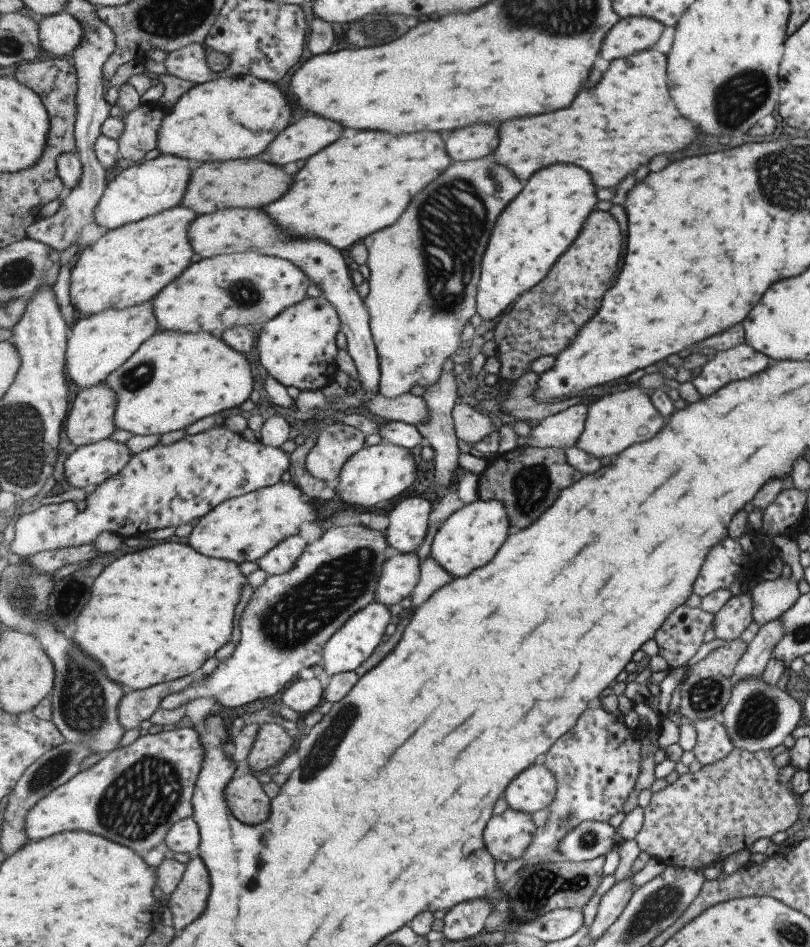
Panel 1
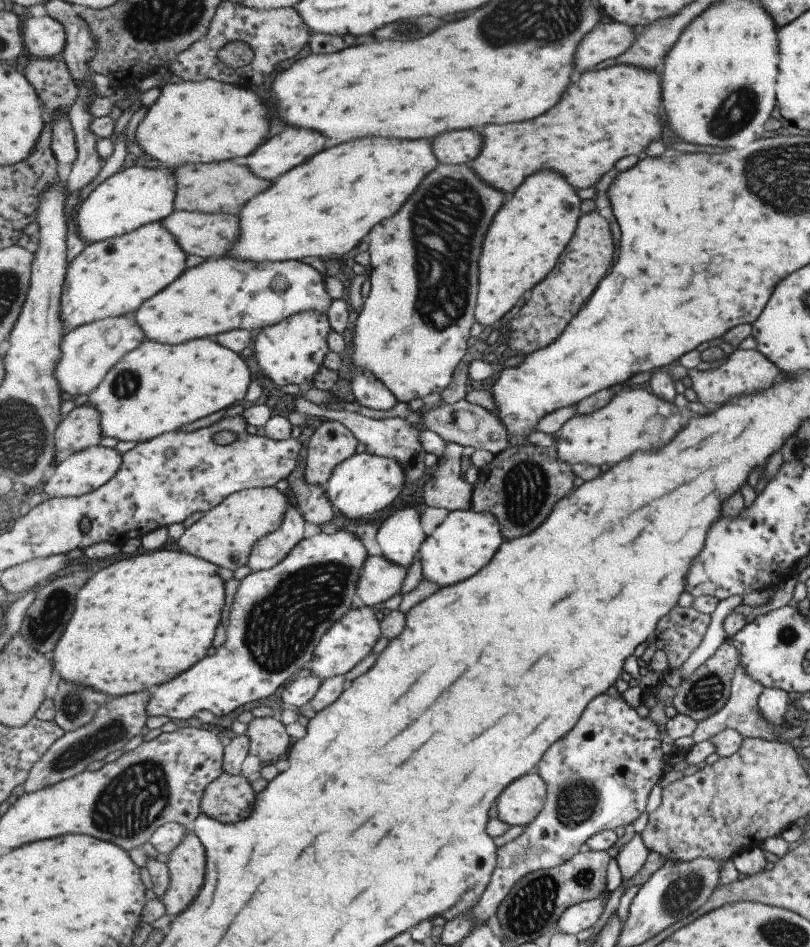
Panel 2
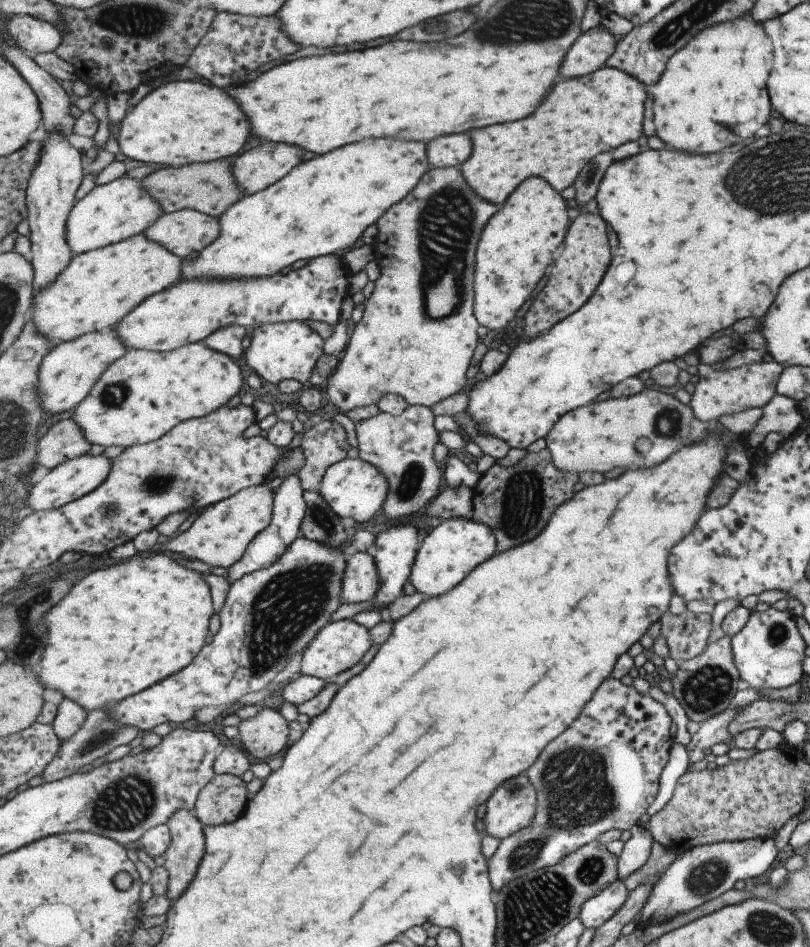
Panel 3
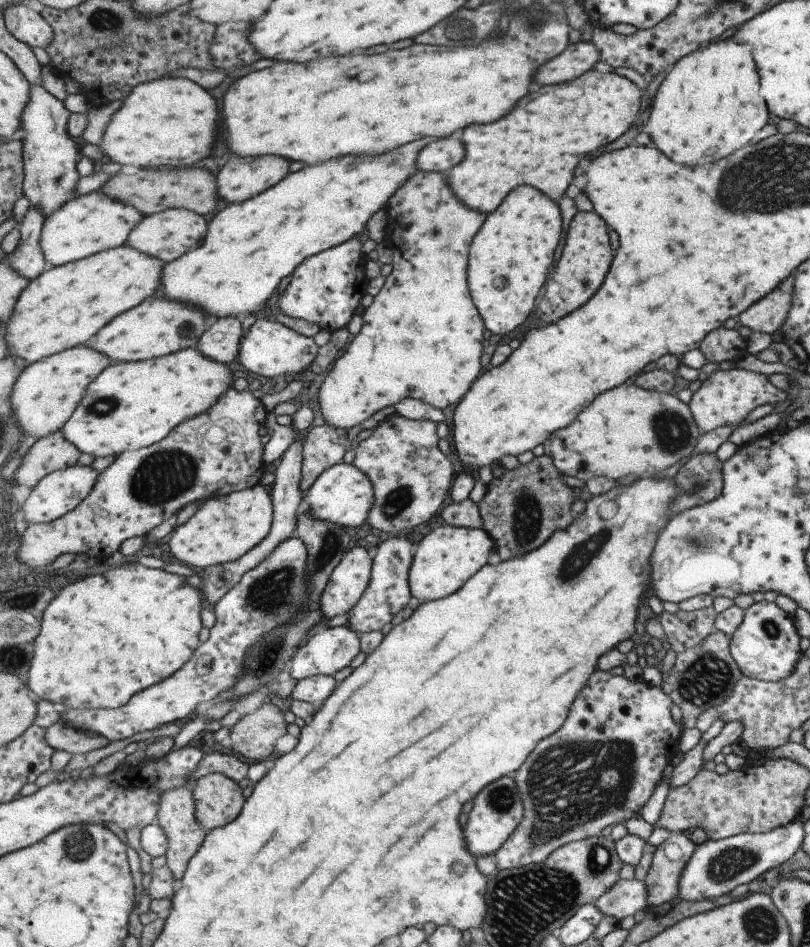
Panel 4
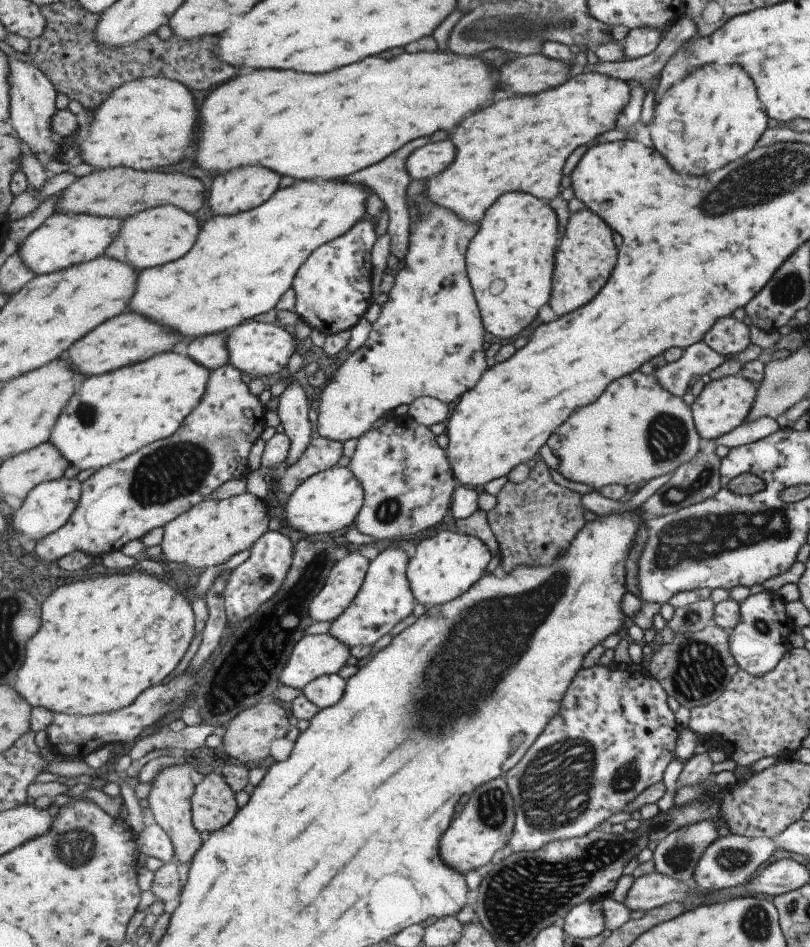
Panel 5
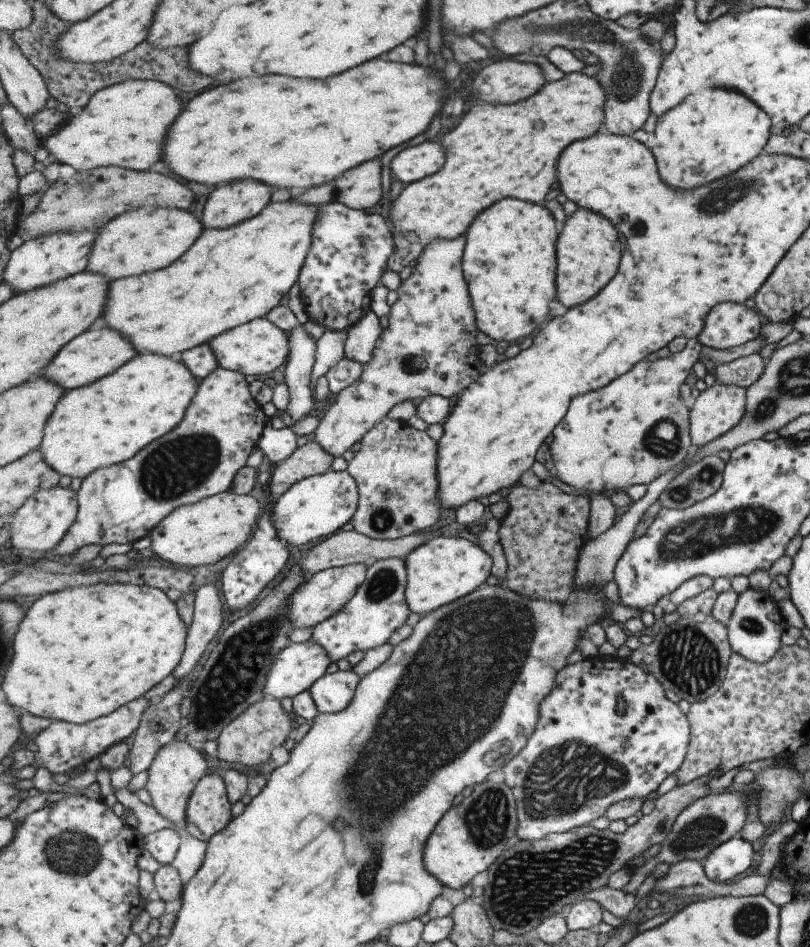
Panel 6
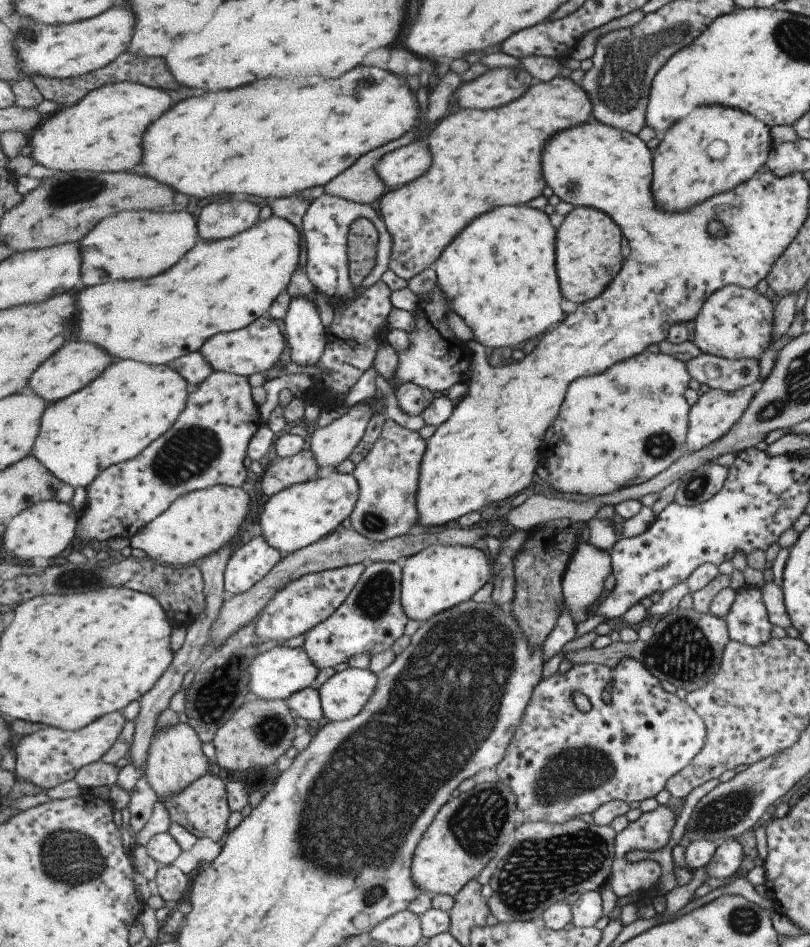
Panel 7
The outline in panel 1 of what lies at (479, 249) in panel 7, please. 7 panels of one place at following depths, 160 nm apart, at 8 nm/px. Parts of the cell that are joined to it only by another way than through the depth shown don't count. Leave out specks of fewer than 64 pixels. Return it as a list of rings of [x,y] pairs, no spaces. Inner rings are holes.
[[[557,164],[536,172],[513,203],[502,212],[499,228],[482,260],[478,314],[482,321],[503,316],[505,310],[541,283],[554,264],[578,239],[595,210],[598,186],[591,174],[575,164]]]

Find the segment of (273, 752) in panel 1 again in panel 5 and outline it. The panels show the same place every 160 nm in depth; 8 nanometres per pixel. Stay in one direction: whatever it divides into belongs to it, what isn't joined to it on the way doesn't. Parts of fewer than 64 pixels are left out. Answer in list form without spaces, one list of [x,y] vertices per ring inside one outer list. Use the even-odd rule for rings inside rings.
[[[263,700],[258,705],[238,714],[222,732],[224,752],[237,758],[243,764],[257,764],[271,755],[274,740],[287,736],[289,732],[289,716],[281,704],[271,700]]]

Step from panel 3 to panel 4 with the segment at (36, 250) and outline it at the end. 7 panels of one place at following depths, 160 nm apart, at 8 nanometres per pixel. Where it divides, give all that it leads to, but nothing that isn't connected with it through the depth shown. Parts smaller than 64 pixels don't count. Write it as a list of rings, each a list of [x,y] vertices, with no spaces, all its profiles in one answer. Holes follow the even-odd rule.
[[[33,86],[31,91],[31,102],[27,105],[22,118],[22,128],[26,132],[24,142],[25,180],[24,196],[30,200],[33,207],[40,207],[42,213],[49,218],[60,208],[66,206],[70,200],[78,196],[78,184],[81,180],[81,173],[78,169],[78,162],[82,156],[80,153],[80,141],[70,135],[68,124],[72,112],[68,106],[68,100],[59,101],[52,96],[45,88]]]

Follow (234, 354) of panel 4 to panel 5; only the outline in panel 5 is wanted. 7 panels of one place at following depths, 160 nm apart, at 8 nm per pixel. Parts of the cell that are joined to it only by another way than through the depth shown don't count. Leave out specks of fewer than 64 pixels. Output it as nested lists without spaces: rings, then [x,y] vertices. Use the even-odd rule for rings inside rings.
[[[231,330],[222,333],[198,336],[188,345],[188,354],[196,363],[202,364],[211,371],[230,362],[228,340]]]

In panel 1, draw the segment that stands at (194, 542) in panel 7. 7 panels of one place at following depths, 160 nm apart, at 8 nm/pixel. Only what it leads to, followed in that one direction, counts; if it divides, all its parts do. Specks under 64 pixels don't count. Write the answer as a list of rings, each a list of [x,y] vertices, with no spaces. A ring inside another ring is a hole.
[[[292,480],[251,491],[221,503],[206,514],[188,537],[189,544],[208,557],[227,559],[243,564],[258,562],[279,543],[301,532],[305,522],[317,522],[319,510],[299,485]]]

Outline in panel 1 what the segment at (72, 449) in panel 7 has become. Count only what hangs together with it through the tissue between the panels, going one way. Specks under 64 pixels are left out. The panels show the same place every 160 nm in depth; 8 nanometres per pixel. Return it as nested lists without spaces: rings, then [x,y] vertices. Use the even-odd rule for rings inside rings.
[[[158,330],[122,367],[114,370],[106,380],[118,394],[115,422],[118,429],[134,435],[159,435],[186,429],[205,417],[223,414],[245,404],[255,390],[255,376],[245,353],[235,350],[222,337],[207,331],[182,333]]]

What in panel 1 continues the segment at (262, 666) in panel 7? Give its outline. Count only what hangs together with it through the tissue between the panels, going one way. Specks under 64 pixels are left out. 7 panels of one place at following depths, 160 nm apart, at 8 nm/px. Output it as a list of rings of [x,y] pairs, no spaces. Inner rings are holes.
[[[375,601],[352,616],[327,642],[324,648],[322,665],[326,674],[335,676],[339,673],[356,671],[381,644],[387,626],[394,621],[391,610],[381,601]]]

